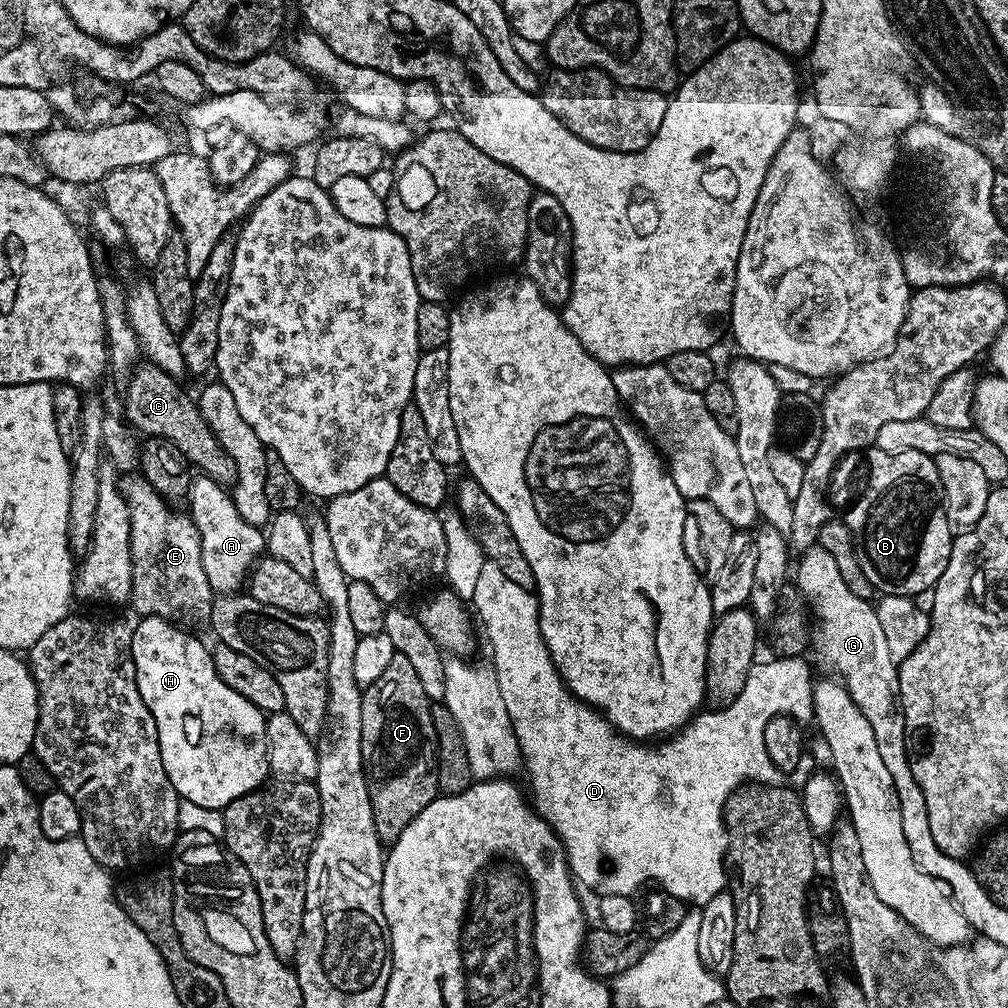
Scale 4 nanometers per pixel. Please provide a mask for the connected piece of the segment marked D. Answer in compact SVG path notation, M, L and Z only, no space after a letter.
M485 562L470 604L471 607L476 607L476 612L480 615L481 622L484 623L484 632L488 635L488 644L492 647L492 661L490 661L490 664L496 673L498 690L502 690L502 702L506 702L506 714L510 714L512 729L518 738L523 771L528 771L528 780L532 783L531 803L539 812L540 817L554 829L556 837L564 845L564 855L575 883L580 886L585 884L586 887L593 888L596 894L600 896L609 896L610 894L632 896L639 884L644 884L647 880L657 880L668 891L667 895L669 897L683 900L689 906L702 906L706 902L710 902L710 898L714 898L720 892L725 891L724 876L726 880L728 831L724 829L724 803L732 797L732 793L736 789L745 787L749 782L756 786L776 786L781 783L782 773L780 769L772 765L766 754L764 731L766 730L766 722L770 722L770 718L775 716L789 716L791 720L795 720L801 726L807 725L807 720L809 723L813 719L812 686L814 680L804 658L800 656L781 656L771 658L772 660L766 661L765 664L760 664L761 662L753 663L750 674L746 678L746 686L742 686L742 694L738 694L738 698L734 698L729 704L717 707L715 710L708 710L712 712L701 711L695 719L686 724L671 738L657 743L660 744L657 748L648 748L652 746L644 742L629 740L627 736L617 732L611 722L597 709L593 708L591 704L585 704L584 701L569 692L560 675L556 673L556 667L550 658L546 642L542 638L542 630L539 629L539 606L535 595L529 589L510 582L510 579L502 574L498 565Z

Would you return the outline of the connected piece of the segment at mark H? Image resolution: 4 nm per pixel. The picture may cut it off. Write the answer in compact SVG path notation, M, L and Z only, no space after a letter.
M140 616L137 621L132 628L136 681L142 702L146 702L156 723L162 766L181 800L194 802L194 806L223 810L230 802L261 787L269 775L265 713L218 678L211 651L205 648L204 652L204 644L196 634L157 616Z

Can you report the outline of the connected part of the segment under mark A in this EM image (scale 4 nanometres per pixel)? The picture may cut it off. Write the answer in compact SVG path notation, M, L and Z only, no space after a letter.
M198 474L191 479L188 503L191 517L198 530L202 546L202 566L213 593L232 594L245 583L246 573L265 551L265 533L238 514L231 493L209 476Z

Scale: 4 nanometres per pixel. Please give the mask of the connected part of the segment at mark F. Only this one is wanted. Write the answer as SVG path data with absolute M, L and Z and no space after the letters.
M397 651L394 654L394 658L390 658L390 666L386 666L386 670L382 670L382 675L373 684L369 684L363 689L362 762L364 763L364 774L368 782L370 806L374 814L374 830L378 834L381 845L391 846L400 837L402 830L406 830L406 826L410 826L410 822L414 818L418 818L418 814L422 814L422 810L426 810L426 806L430 806L430 802L435 800L440 792L440 783L438 782L438 774L436 773L436 735L434 734L434 722L432 721L432 705L433 701L429 700L426 690L422 690L422 682L418 678L417 672L414 671L414 666L401 652Z

